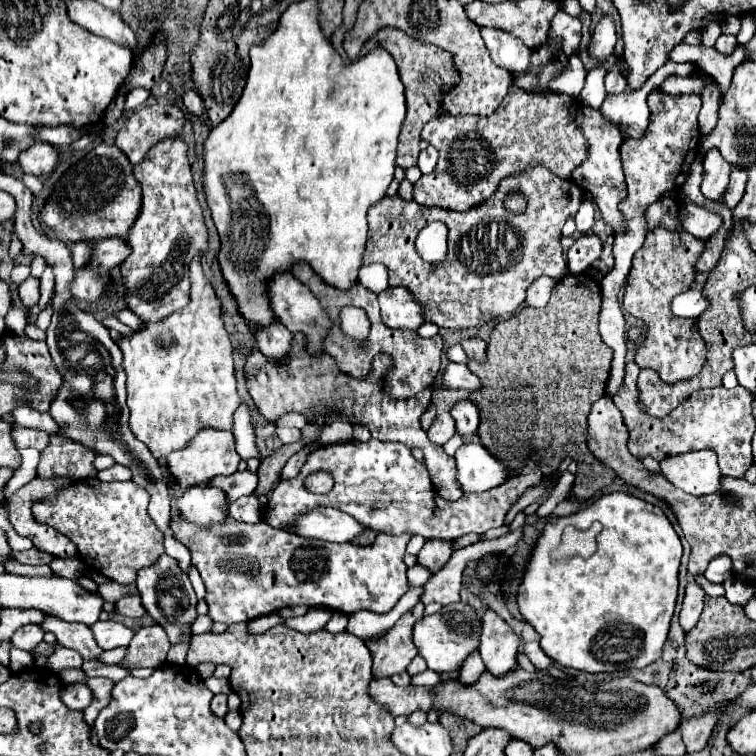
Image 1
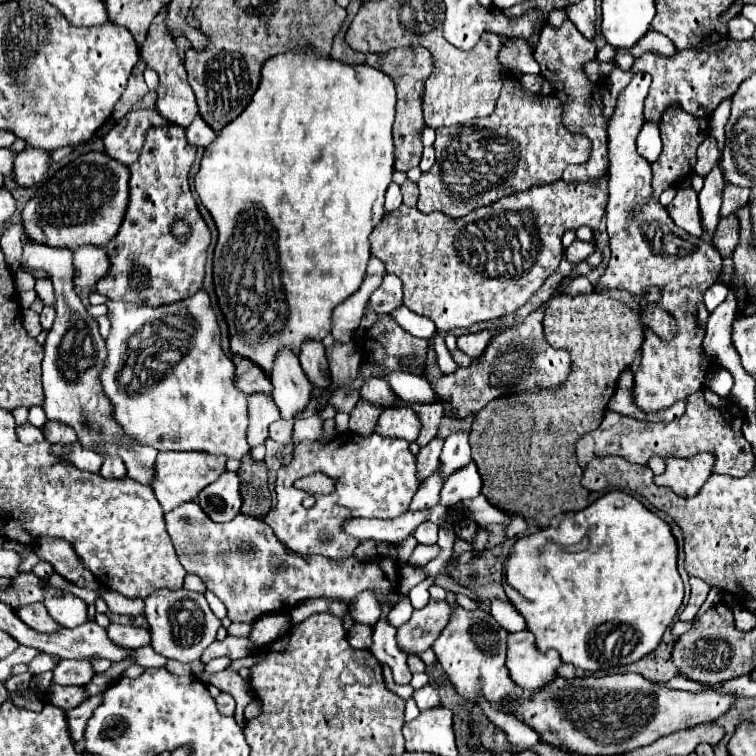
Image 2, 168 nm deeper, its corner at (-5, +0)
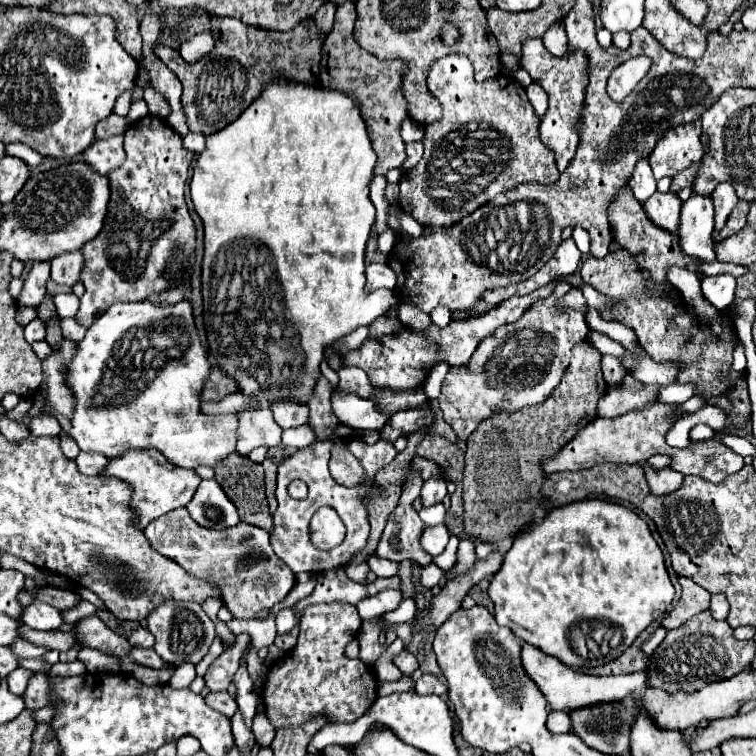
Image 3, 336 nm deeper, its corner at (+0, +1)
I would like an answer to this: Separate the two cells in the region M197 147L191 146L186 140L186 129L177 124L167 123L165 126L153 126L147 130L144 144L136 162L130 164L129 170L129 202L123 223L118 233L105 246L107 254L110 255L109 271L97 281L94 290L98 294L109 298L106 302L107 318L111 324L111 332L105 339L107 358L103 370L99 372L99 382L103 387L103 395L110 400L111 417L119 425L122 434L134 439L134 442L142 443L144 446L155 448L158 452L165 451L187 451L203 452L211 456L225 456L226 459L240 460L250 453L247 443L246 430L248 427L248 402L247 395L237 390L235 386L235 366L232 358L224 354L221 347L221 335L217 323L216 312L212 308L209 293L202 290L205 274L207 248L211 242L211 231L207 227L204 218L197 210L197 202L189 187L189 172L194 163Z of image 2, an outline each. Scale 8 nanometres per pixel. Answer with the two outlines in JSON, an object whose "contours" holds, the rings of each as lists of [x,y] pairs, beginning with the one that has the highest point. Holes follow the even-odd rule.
{"contours":[[[[167,123],[147,130],[137,161],[128,167],[129,202],[126,215],[116,236],[105,246],[110,255],[110,269],[94,287],[98,294],[113,301],[156,307],[180,303],[201,289],[205,278],[207,248],[212,236],[197,210],[197,202],[189,187],[189,172],[196,154],[197,147],[187,143],[186,129],[177,124]]],[[[199,289],[196,294],[190,298],[180,301],[180,303],[171,303],[164,306],[143,306],[135,305],[133,302],[113,301],[106,302],[107,318],[111,324],[111,332],[105,339],[107,358],[103,370],[99,372],[99,382],[103,387],[103,395],[110,400],[111,417],[119,425],[122,434],[134,439],[134,442],[142,443],[144,446],[155,448],[158,452],[165,451],[187,451],[203,452],[211,456],[225,456],[226,459],[240,460],[250,453],[247,443],[246,430],[248,427],[248,402],[247,395],[237,390],[235,386],[235,366],[232,358],[224,354],[221,347],[221,335],[219,324],[217,323],[216,312],[212,308],[209,293],[206,290]]]]}

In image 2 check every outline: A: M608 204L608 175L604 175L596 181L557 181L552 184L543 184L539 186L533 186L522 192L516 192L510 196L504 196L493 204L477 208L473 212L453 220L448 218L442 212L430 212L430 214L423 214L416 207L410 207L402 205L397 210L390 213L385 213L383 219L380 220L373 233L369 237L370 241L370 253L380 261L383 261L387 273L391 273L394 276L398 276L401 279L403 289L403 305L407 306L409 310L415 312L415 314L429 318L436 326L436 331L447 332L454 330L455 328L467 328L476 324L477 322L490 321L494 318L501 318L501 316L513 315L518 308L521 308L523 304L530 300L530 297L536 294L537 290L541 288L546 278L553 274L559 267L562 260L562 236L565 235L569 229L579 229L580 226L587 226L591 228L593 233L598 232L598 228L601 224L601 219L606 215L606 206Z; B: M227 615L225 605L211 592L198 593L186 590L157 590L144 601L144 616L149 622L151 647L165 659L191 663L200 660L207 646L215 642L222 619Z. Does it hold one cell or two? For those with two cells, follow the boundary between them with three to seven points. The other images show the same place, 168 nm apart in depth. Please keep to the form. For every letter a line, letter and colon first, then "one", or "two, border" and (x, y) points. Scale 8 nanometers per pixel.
A: one
B: two, border (203, 593), (202, 595), (208, 606), (221, 620)

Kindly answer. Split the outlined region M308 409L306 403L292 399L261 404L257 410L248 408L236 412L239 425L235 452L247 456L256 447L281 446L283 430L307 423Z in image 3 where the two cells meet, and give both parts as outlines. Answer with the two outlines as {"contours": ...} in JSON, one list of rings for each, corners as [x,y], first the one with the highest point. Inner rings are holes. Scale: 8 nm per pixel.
{"contours":[[[[292,400],[273,401],[269,404],[276,424],[286,430],[298,427],[308,421],[309,408],[306,403]]],[[[261,404],[257,410],[248,408],[235,414],[239,421],[235,452],[247,456],[256,447],[281,446],[283,430],[276,424],[269,404]]]]}

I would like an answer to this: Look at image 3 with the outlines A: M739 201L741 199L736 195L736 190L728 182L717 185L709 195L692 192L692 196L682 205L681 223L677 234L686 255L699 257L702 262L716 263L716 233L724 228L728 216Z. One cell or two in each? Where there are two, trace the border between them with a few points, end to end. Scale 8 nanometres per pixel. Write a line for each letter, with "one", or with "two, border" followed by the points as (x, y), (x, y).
A: two, border (709, 195), (714, 209), (714, 230), (716, 232)

